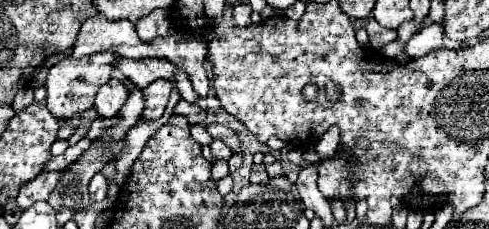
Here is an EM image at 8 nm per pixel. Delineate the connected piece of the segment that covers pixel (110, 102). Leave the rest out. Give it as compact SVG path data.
M110 79L96 93L94 109L98 111L100 117L114 117L120 111L120 107L126 103L126 99L128 99L128 87L118 79Z

